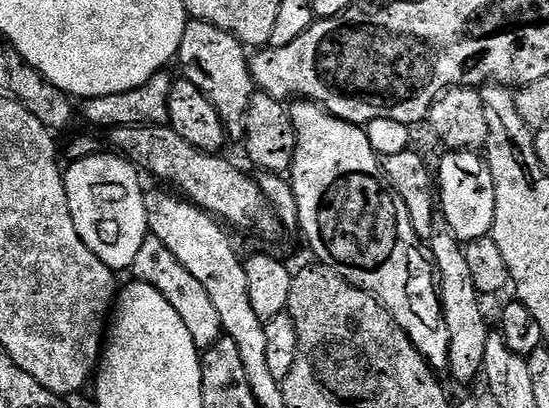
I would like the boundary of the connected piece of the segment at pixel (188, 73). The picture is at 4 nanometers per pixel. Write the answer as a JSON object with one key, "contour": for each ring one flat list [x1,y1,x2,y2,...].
{"contour":[[188,19,185,34,181,34,177,64,183,67,182,75,186,80,193,82,193,86,197,86,197,90,213,102,228,137,235,142,242,141,247,134,249,98,253,98,257,91,255,80,251,77,249,52,244,44,233,34,209,22]]}

